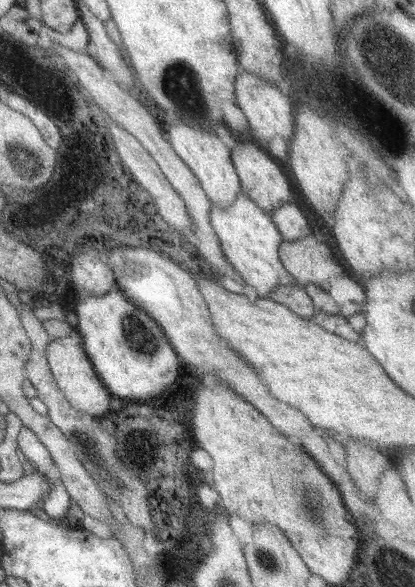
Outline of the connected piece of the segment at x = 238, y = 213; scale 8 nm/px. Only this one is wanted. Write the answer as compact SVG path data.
M239 193L229 207L212 206L210 222L227 261L239 271L243 284L253 287L260 297L267 298L279 286L298 285L279 258L279 245L283 242L280 230L271 215L259 208L245 193Z

